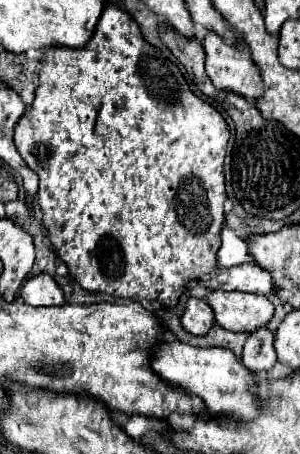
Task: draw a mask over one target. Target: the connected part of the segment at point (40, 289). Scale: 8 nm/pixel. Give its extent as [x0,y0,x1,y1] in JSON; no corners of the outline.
[19,274,65,306]

